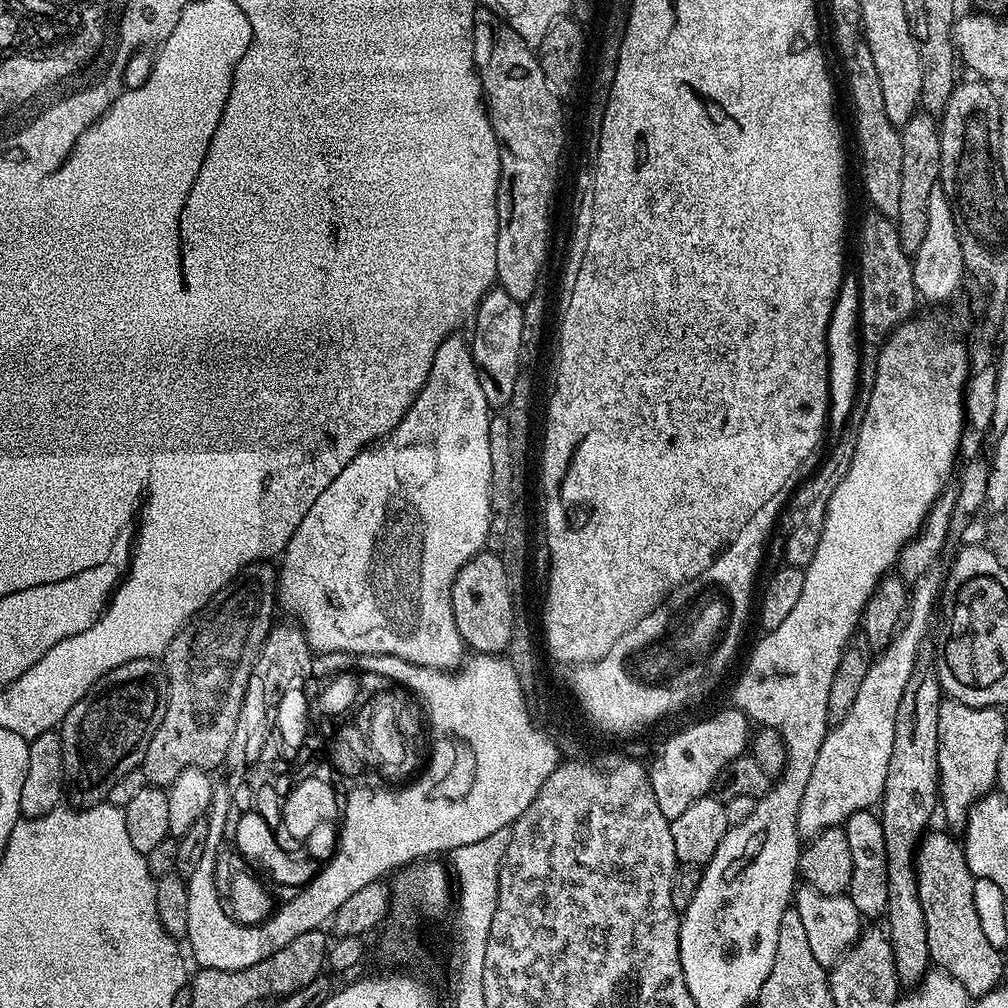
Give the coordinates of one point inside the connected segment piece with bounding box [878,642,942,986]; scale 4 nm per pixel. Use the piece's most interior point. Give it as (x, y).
(910, 798)

